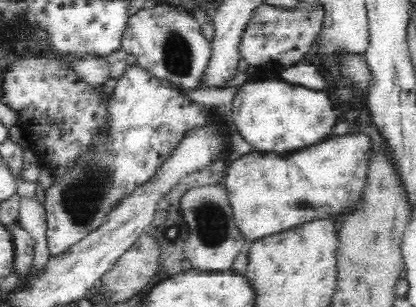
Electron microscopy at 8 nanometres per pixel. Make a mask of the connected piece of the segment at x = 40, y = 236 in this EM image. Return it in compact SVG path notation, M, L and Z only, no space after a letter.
M20 194L19 200L19 220L24 230L27 230L33 238L33 270L40 270L51 254L47 245L47 210L44 204L38 200L38 196L28 196Z

